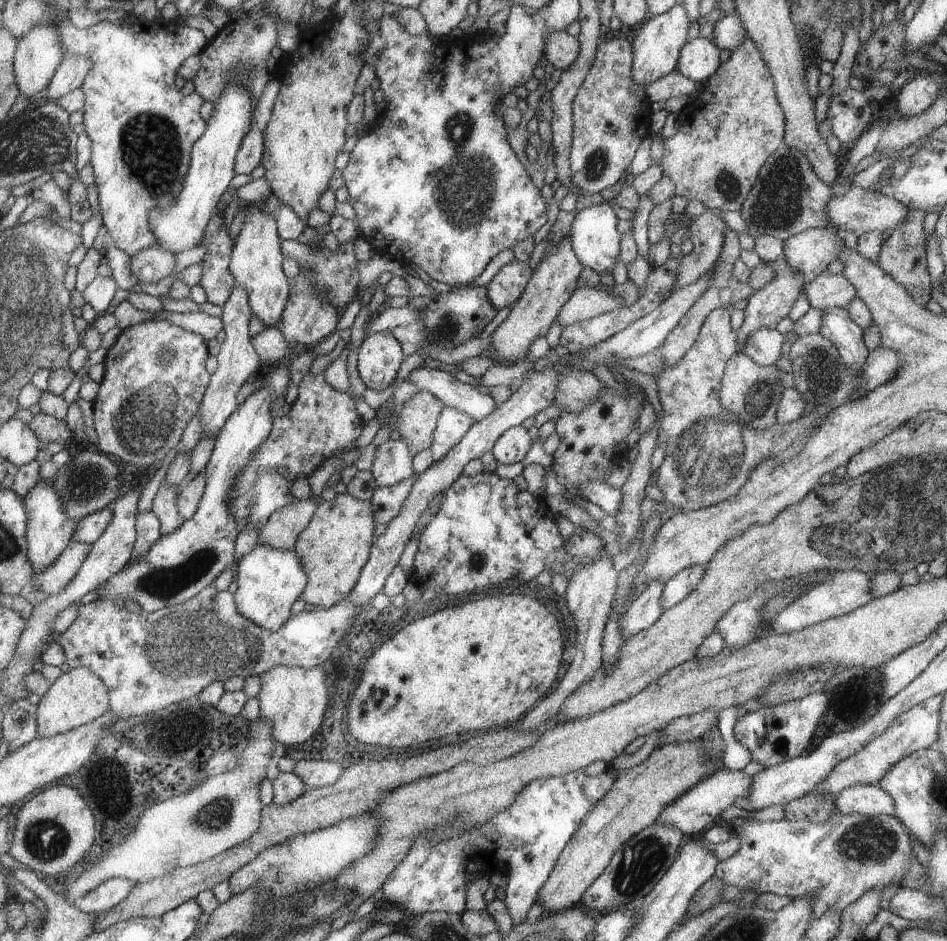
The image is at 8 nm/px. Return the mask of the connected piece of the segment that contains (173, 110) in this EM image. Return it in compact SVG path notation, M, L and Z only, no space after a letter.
M66 7L54 10L62 50L80 54L92 60L92 68L81 84L85 103L85 133L91 140L91 165L93 168L98 202L108 241L129 257L140 250L156 246L157 235L149 223L153 209L170 208L184 188L188 160L192 160L193 144L200 140L209 126L200 116L202 97L194 92L184 95L174 83L178 68L189 56L200 55L209 44L202 31L183 24L180 20L159 18L152 23L142 23L134 18L130 22L114 24L102 21L85 29L75 28L70 22Z

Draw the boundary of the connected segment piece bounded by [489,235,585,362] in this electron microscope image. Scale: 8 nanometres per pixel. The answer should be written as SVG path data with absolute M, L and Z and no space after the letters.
M569 235L547 248L538 267L534 269L533 278L529 281L523 296L511 306L508 317L491 334L492 344L489 348L494 350L495 362L502 360L514 362L514 360L525 358L530 344L536 338L547 335L548 328L552 326L558 312L561 312L562 306L576 292L578 277L584 267L581 259L577 256L577 252L573 249Z

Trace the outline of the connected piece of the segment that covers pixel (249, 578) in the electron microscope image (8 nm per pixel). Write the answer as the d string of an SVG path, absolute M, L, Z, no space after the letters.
M257 544L250 554L235 563L234 570L238 583L238 589L233 594L236 610L270 632L276 632L290 620L292 604L308 588L309 575L302 566L300 555L294 549L283 551L266 544Z

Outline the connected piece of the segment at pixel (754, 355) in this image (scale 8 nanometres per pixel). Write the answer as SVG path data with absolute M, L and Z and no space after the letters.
M760 329L748 336L741 352L762 366L772 366L781 358L780 350L785 342L786 334L777 329Z

